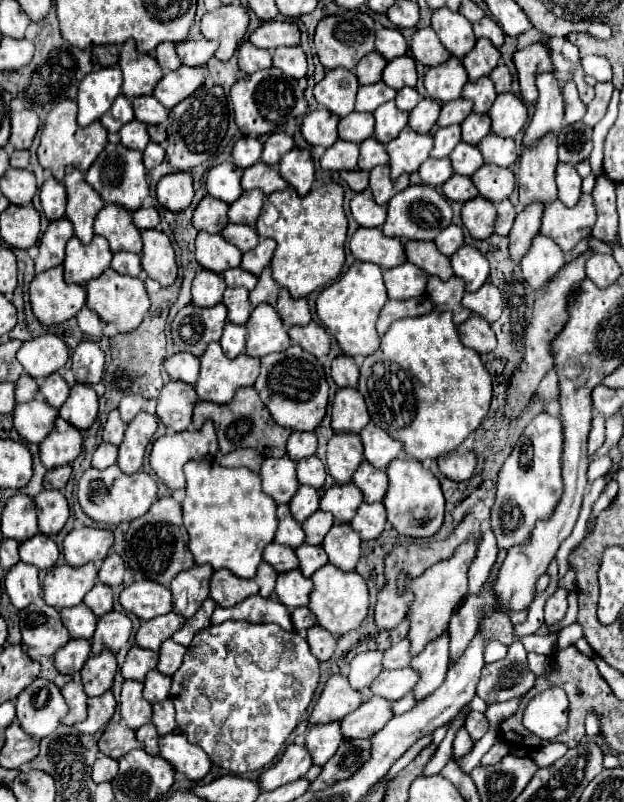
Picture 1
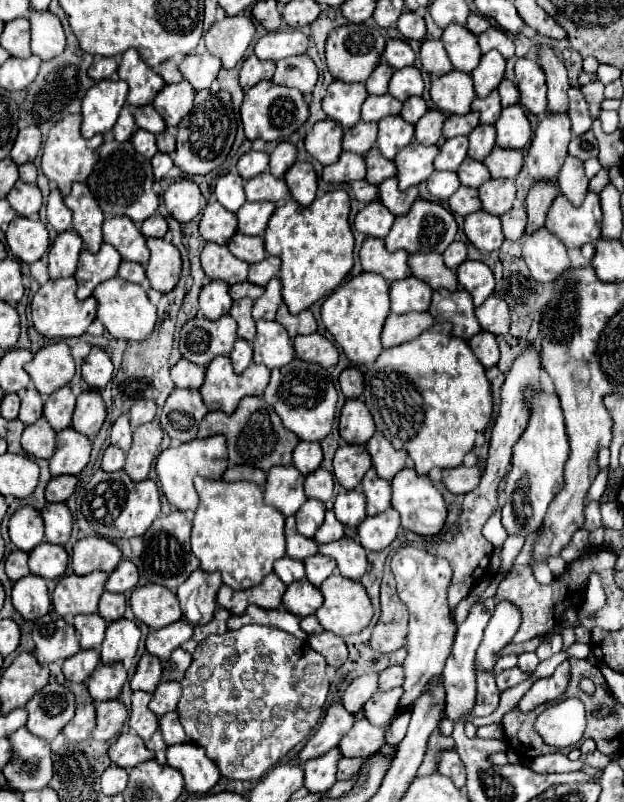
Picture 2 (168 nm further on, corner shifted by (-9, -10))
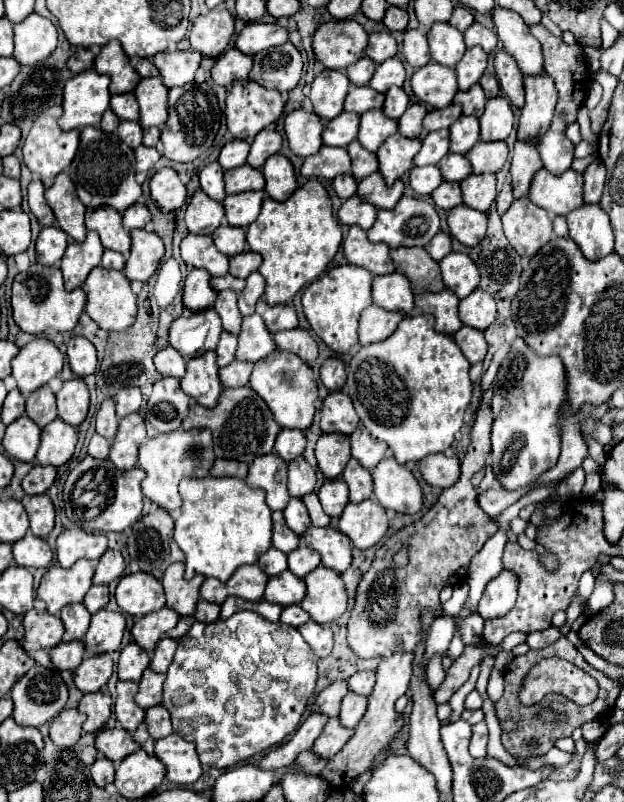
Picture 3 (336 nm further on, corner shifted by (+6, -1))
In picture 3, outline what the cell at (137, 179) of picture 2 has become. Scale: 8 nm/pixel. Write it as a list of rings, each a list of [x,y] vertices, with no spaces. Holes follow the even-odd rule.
[[[88,126],[82,130],[80,148],[68,168],[68,176],[72,178],[78,198],[86,208],[112,206],[118,212],[124,212],[142,196],[140,184],[134,180],[134,150],[120,142],[116,134],[106,134],[100,128]]]

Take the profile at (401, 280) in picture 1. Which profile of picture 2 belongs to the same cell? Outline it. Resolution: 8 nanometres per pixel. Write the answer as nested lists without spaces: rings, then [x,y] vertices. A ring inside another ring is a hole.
[[[409,277],[399,283],[391,283],[391,311],[393,313],[411,313],[411,311],[427,311],[431,305],[431,287],[421,279]]]

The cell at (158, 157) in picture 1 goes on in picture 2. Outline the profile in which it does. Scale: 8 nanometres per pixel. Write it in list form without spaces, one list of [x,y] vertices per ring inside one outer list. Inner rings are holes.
[[[155,153],[155,157],[151,159],[151,163],[153,163],[153,175],[155,175],[155,181],[161,181],[163,177],[167,177],[169,169],[173,167],[171,155],[165,155],[165,153]]]

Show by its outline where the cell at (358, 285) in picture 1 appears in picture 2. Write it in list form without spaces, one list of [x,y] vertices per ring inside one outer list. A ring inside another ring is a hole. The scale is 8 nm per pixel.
[[[361,273],[341,285],[335,293],[331,293],[321,305],[321,319],[327,331],[333,335],[337,345],[343,349],[347,359],[355,365],[373,363],[381,347],[381,327],[389,315],[389,285],[383,277],[375,273]]]

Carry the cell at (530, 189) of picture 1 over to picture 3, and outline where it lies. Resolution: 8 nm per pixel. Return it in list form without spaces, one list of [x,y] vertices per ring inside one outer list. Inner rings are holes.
[[[542,74],[538,78],[524,76],[524,88],[526,88],[526,104],[522,108],[518,124],[518,140],[538,144],[540,136],[546,134],[554,118],[558,94],[548,74]]]

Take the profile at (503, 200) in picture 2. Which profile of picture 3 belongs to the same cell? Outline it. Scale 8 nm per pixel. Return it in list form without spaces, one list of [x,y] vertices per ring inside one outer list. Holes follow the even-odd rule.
[[[470,174],[462,186],[464,204],[486,212],[496,198],[496,176],[494,174]]]

